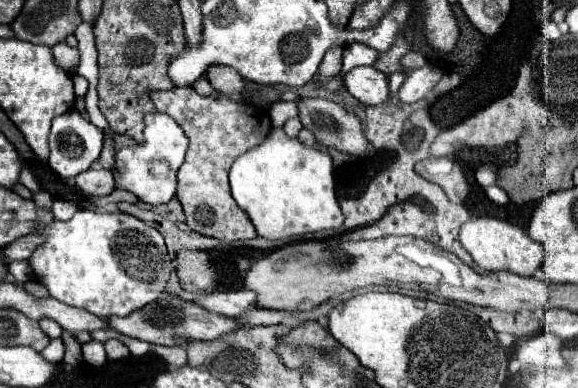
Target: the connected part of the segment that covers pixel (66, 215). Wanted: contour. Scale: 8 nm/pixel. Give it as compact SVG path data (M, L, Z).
M55 199L55 201L53 201L51 211L53 211L53 217L55 217L57 221L69 221L69 219L75 215L77 205L75 205L75 203L71 203L71 201Z

